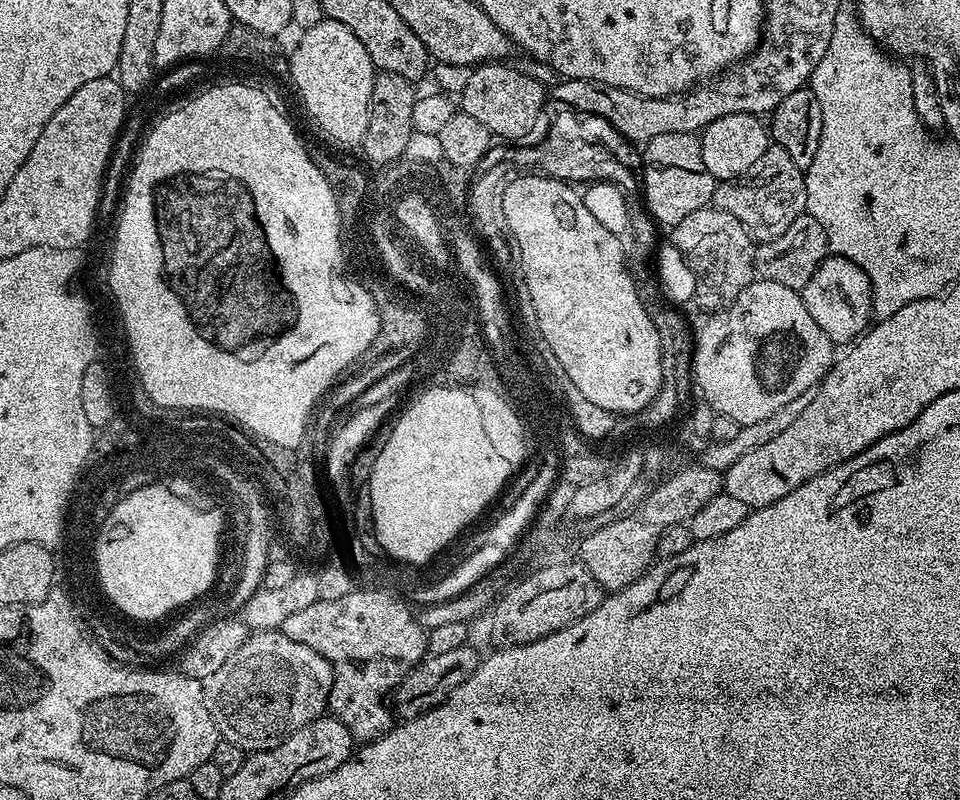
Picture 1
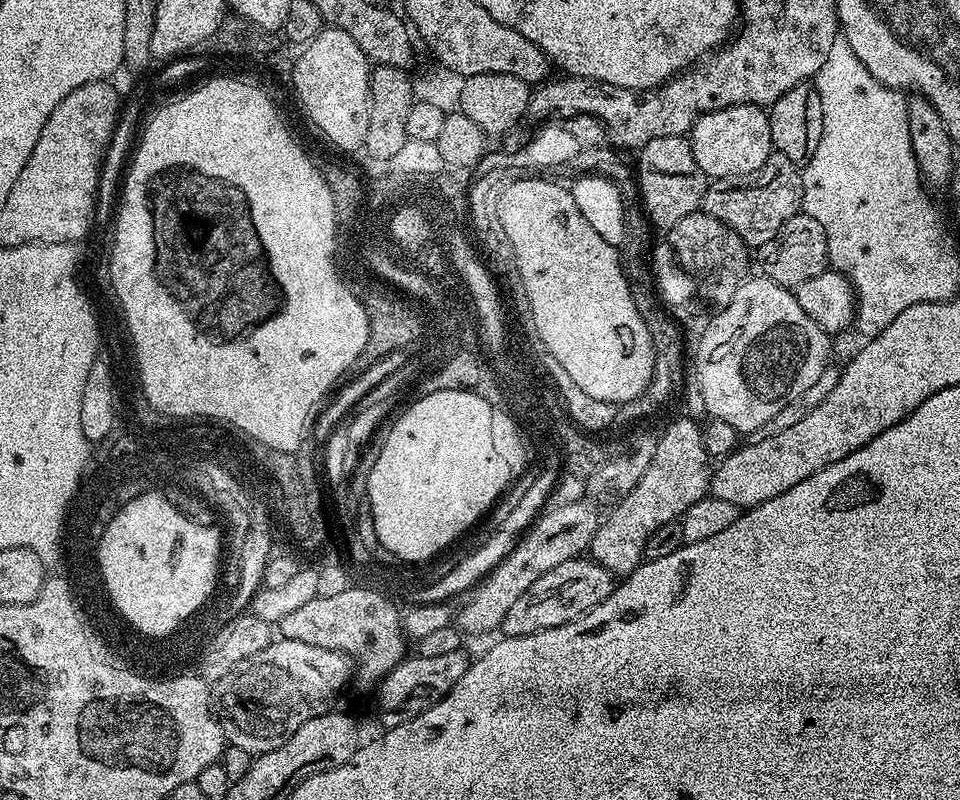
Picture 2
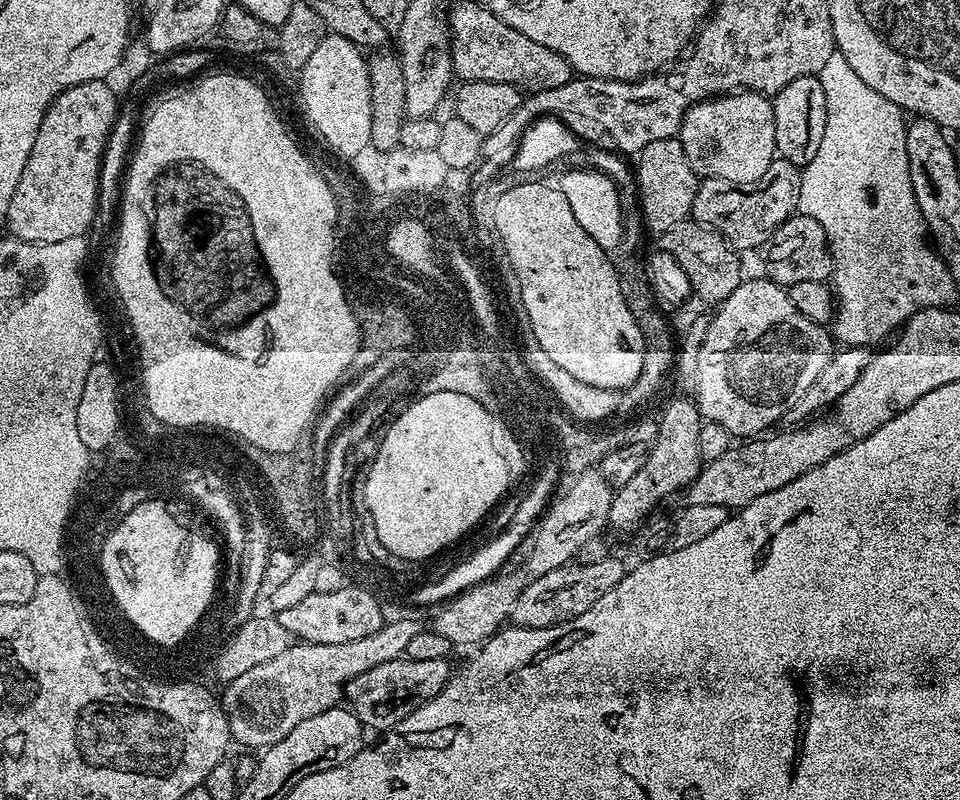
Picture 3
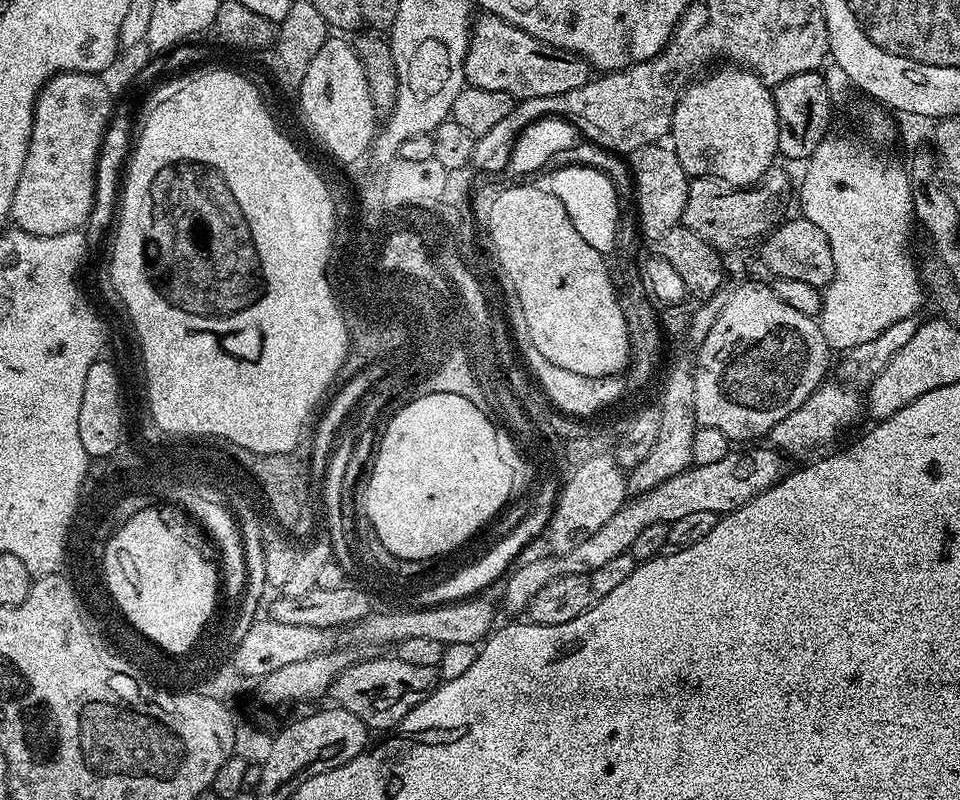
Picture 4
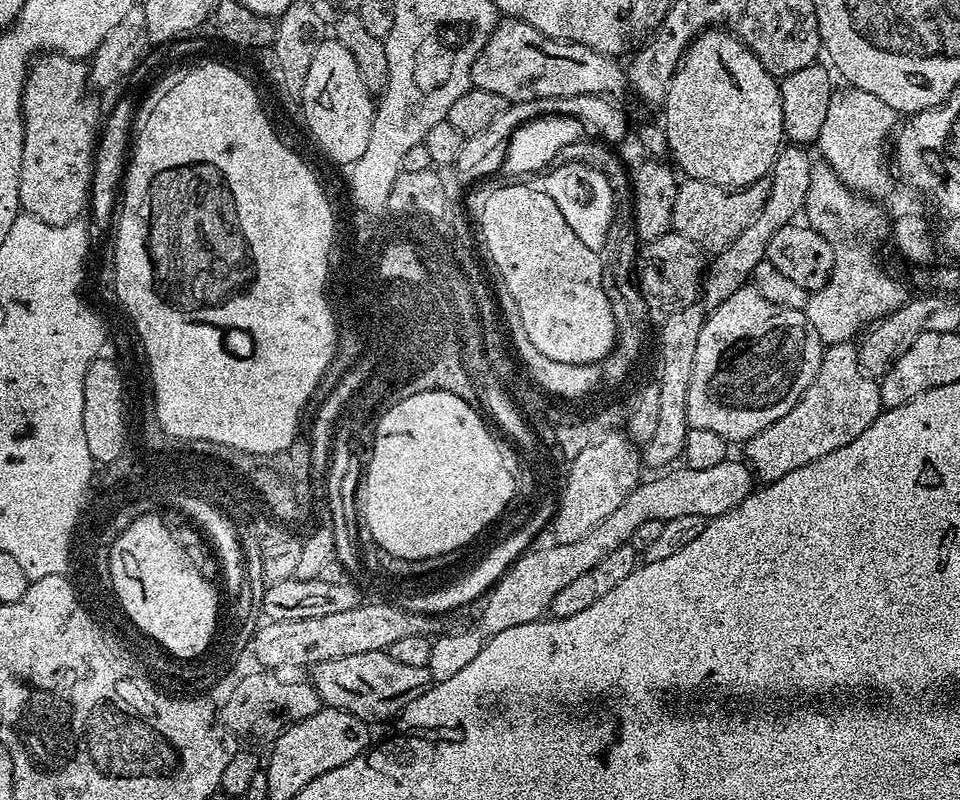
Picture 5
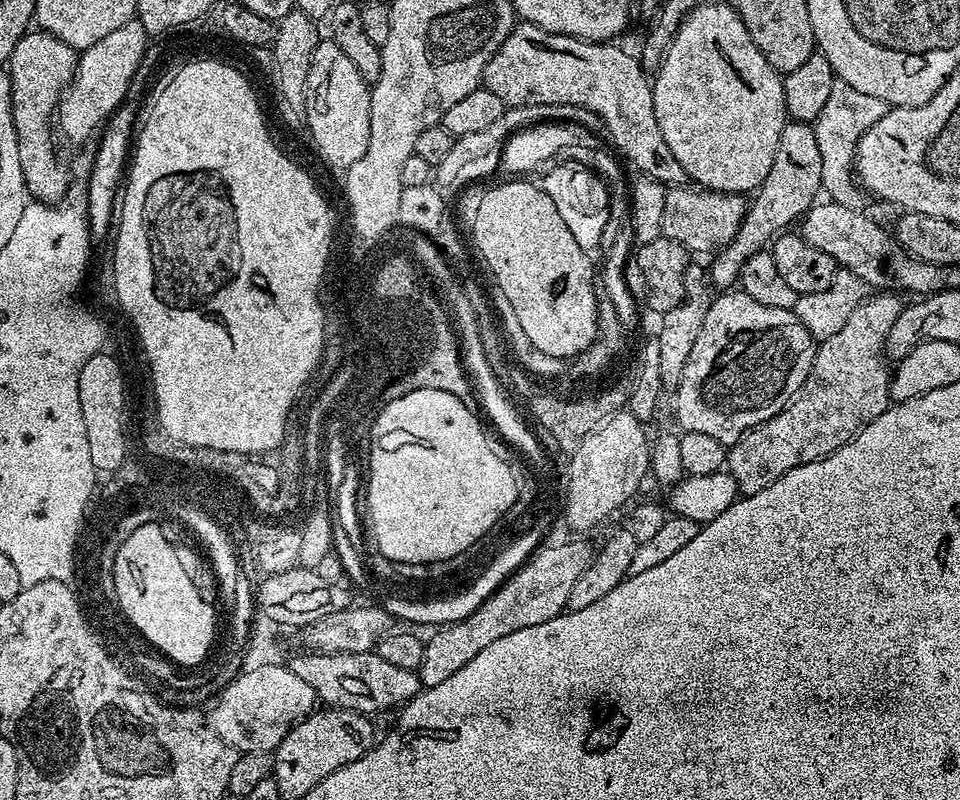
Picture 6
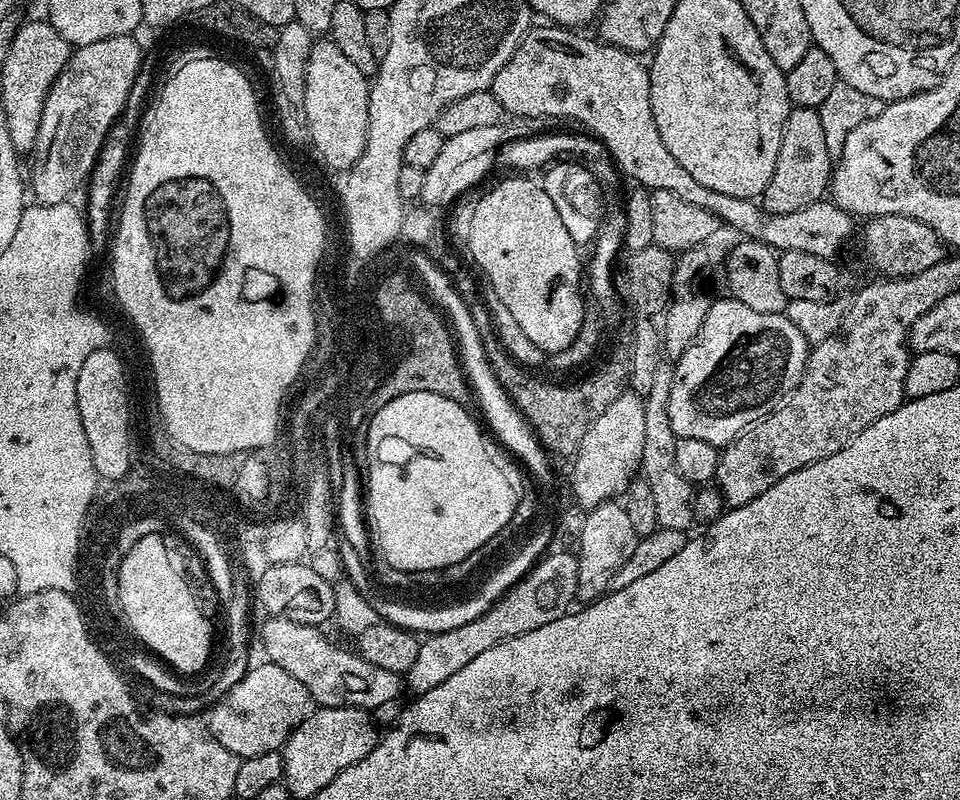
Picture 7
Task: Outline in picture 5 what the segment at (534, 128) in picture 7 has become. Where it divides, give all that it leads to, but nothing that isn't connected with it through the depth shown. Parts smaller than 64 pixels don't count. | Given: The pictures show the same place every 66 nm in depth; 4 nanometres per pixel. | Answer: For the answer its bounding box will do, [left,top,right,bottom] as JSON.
[454,94,628,180]

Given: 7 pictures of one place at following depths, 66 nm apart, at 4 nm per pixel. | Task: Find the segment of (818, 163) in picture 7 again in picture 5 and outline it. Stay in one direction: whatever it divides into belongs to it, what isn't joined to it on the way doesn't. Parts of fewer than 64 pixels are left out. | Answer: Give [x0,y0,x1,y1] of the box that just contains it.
[702,144,813,311]

